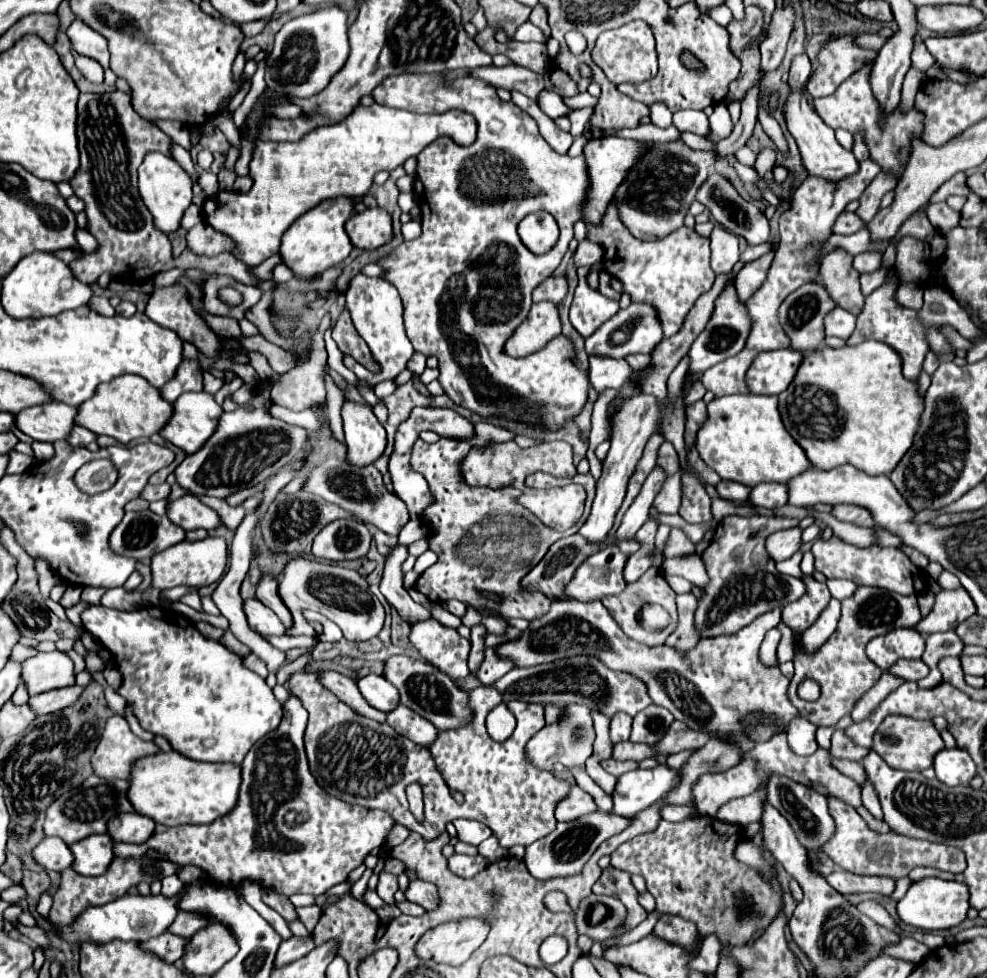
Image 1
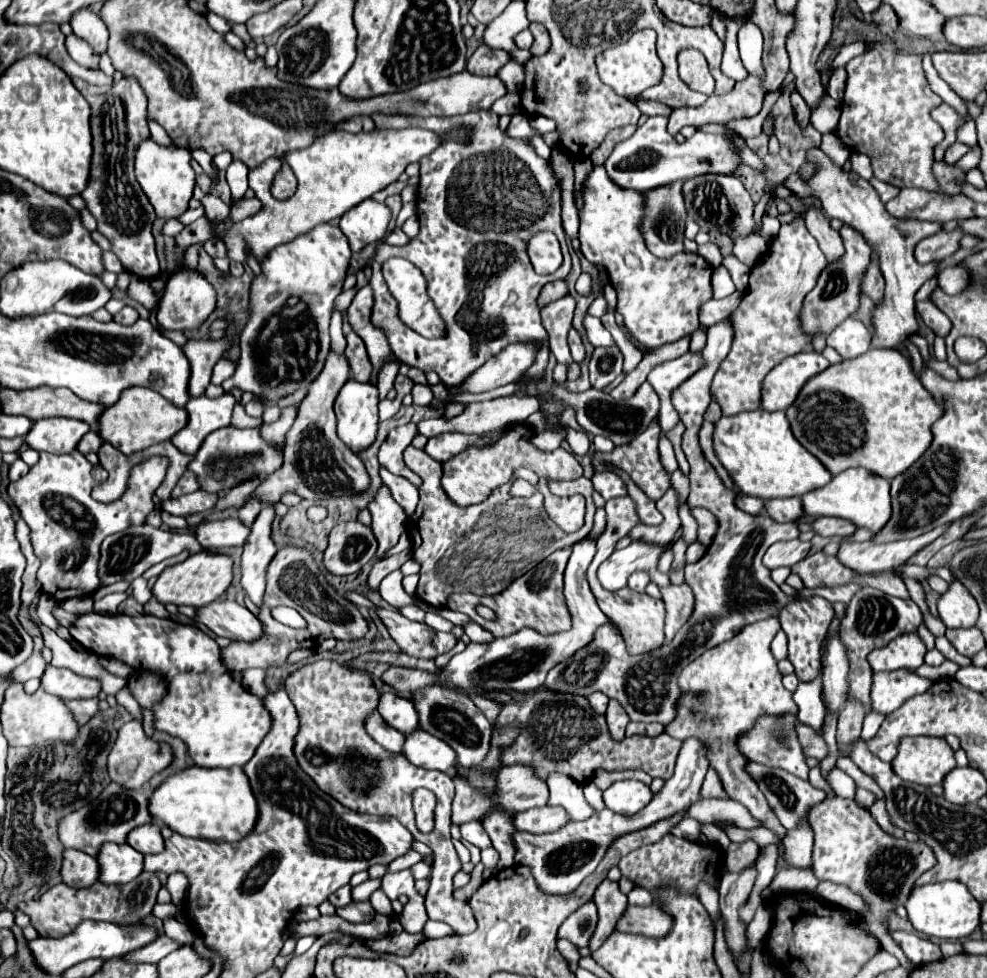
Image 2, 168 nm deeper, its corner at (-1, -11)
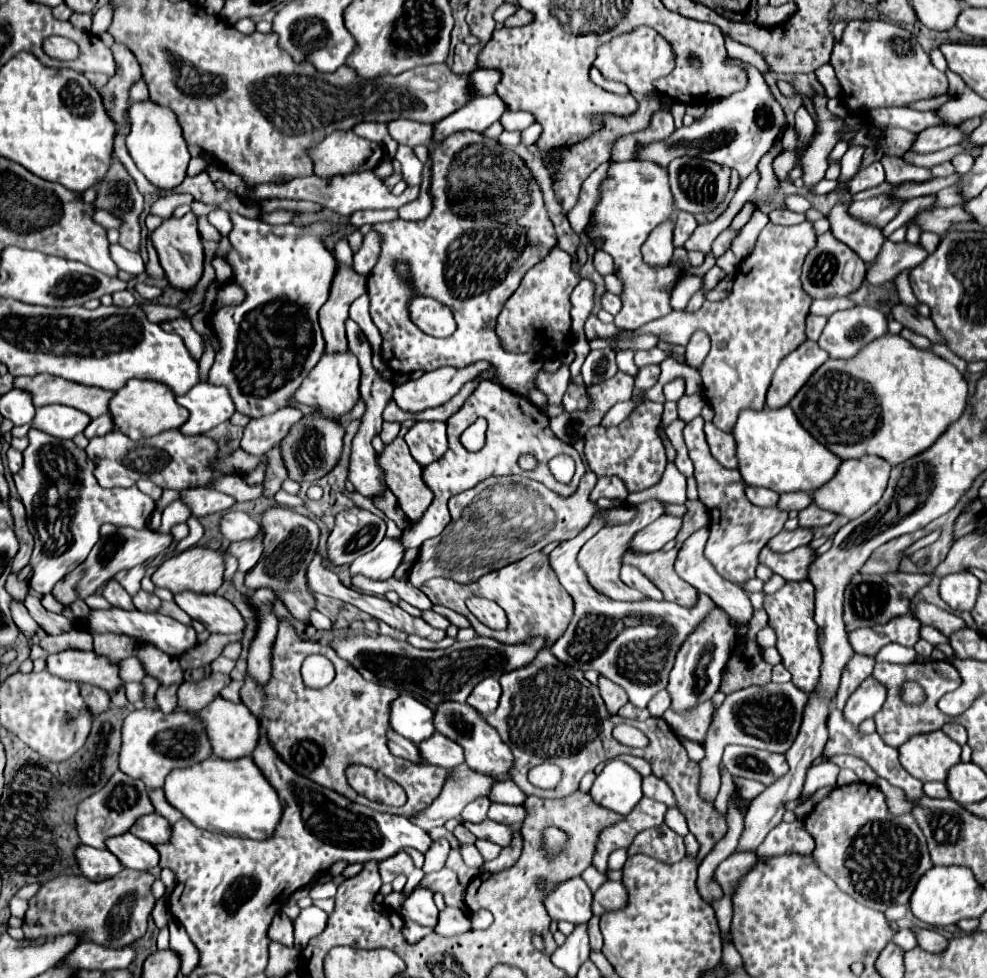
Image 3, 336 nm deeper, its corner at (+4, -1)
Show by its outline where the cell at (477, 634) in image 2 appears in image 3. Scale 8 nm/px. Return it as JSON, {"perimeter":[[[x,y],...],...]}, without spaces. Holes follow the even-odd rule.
{"perimeter":[[[432,606],[430,610],[434,610],[436,614],[440,614],[440,616],[444,616],[444,618],[448,618],[454,626],[458,626],[458,628],[467,628],[471,627],[468,619],[461,614],[456,614],[454,610],[450,610],[450,608],[444,608],[444,606]]]}

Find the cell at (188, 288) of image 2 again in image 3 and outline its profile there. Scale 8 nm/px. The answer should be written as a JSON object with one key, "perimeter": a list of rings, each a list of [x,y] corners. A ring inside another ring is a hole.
{"perimeter":[[[188,212],[182,218],[170,216],[170,218],[162,220],[162,224],[152,232],[152,242],[154,242],[154,248],[158,252],[160,266],[164,268],[168,282],[176,288],[192,290],[202,276],[202,262],[204,262],[202,238],[200,238],[200,232],[196,228],[196,216],[192,212]]]}

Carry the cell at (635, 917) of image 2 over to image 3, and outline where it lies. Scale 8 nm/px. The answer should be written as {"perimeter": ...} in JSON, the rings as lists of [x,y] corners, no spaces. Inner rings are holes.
{"perimeter":[[[606,880],[594,892],[592,914],[600,916],[600,914],[604,914],[604,910],[618,910],[620,906],[624,906],[624,898],[628,898],[628,894],[624,890],[624,884],[622,882],[614,882],[614,880]]]}

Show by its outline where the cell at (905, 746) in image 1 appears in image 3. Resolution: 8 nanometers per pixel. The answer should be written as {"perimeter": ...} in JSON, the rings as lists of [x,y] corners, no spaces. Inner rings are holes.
{"perimeter":[[[942,730],[912,736],[900,750],[900,764],[920,782],[946,782],[948,770],[960,762],[960,746]]]}

